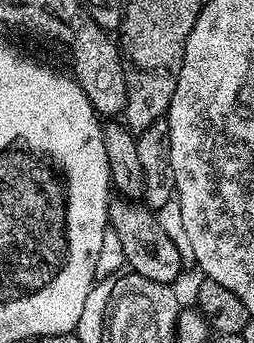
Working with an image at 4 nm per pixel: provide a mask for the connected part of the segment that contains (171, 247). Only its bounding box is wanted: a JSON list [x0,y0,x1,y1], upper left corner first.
[107,197,183,285]

